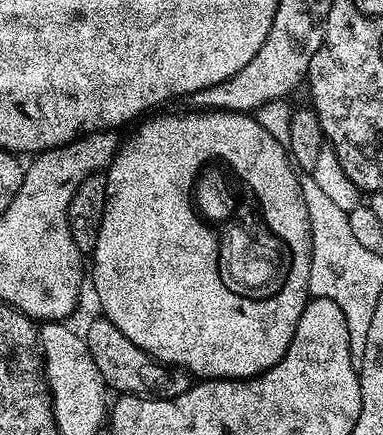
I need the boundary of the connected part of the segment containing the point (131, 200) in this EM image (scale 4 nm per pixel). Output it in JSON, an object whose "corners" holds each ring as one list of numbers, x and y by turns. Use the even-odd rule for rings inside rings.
{"corners":[[184,111,184,116,167,116,157,120,147,121,131,137,124,139,119,146,119,152,113,158,113,162,105,170,107,178,107,201,105,202,105,214,101,218,101,234,97,234,97,246,93,253,95,265,89,268,89,284,95,287,95,296,103,307,102,315,129,338,129,342,141,346,154,360,177,368,185,368,192,377,203,380,246,380,249,376,259,376,265,370,277,366,277,362,283,360,285,350,289,350,289,342,293,342,293,334,297,330,297,322,301,322,301,314,305,310,309,299,307,283,309,282,309,262,311,261,311,231,309,230,309,218,305,210,305,198,301,198,301,186,299,185,299,172,297,171,282,139,279,140,263,124,255,121,254,115,245,112,192,112],[209,156,227,156,231,158,231,164,239,172,263,172,263,188,281,188,281,212,275,214,279,218,279,228,287,228,287,238,291,248,295,250,295,264,289,276,289,282,283,286,281,292,269,294,271,288,265,288,265,296,257,296,257,290,253,290,253,296,239,294,231,290,221,274,221,244,223,234,227,226,233,222,237,214,225,214,223,218,211,218,199,206,193,198,193,172,197,168,197,158,209,158]]}

